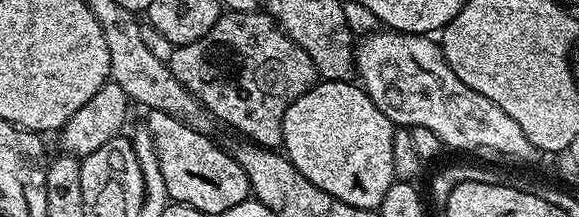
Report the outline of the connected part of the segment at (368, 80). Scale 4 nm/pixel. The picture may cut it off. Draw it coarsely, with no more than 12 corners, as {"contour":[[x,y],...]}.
{"contour":[[379,29],[358,82],[403,129],[523,161],[517,121],[449,69],[425,35]]}

